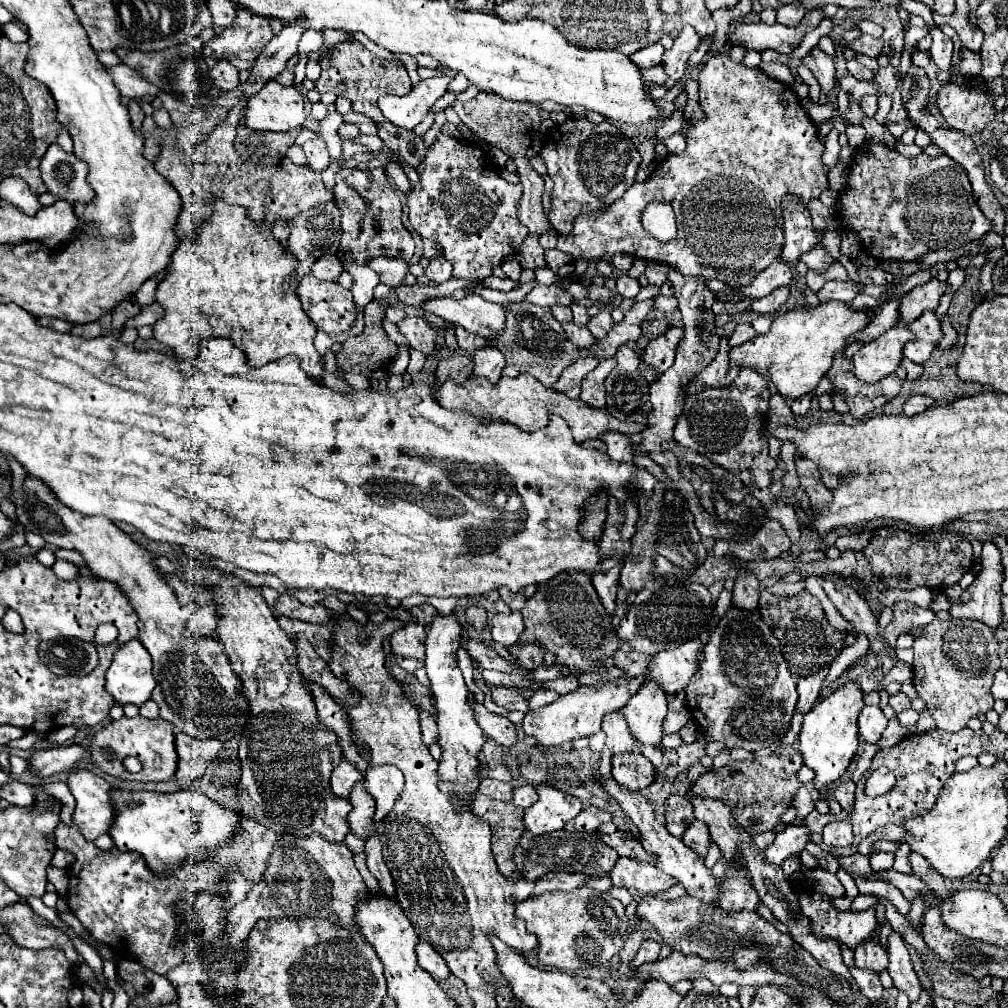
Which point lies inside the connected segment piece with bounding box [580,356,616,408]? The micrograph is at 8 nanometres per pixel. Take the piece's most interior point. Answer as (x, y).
(593, 391)

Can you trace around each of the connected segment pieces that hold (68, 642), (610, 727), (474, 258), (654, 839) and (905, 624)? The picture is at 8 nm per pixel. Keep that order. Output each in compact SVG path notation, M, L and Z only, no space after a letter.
M56 638L40 642L40 660L58 676L86 676L98 664L96 646L78 638Z
M622 712L606 714L604 716L604 722L602 722L602 730L606 732L606 746L614 754L628 752L636 744L636 738L628 730L628 722L624 720L624 714Z
M438 134L426 160L416 168L420 184L408 194L408 214L412 228L422 236L440 244L444 258L454 266L456 278L484 280L492 274L492 266L500 264L506 256L516 254L528 230L518 220L518 202L522 196L520 184L506 182L494 168L492 158L468 140L456 140Z
M594 770L594 774L596 774L596 778L600 780L600 786L604 786L604 790L606 790L612 798L618 800L618 804L620 804L622 810L624 810L624 814L638 826L640 838L642 838L642 840L640 840L642 846L644 846L648 852L656 854L656 858L658 858L656 868L664 870L668 876L672 876L672 878L676 878L680 884L684 884L684 888L688 890L690 896L702 898L704 902L714 902L716 896L718 896L718 890L716 890L716 882L714 882L712 872L704 866L704 860L702 860L700 856L696 856L680 838L672 836L672 834L666 830L666 826L658 822L652 802L650 802L642 792L624 790L624 786L618 786L618 782L616 782L612 776L604 778L598 770Z
M896 602L892 606L892 612L894 612L894 620L882 630L884 632L884 640L892 648L896 648L898 634L910 632L912 628L924 626L924 624L928 624L928 622L934 620L934 612L932 610L920 608L920 606L912 604L912 602Z

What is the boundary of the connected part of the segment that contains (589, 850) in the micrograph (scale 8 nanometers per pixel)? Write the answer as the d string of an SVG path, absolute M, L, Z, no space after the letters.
M524 830L518 846L514 848L514 856L512 856L512 862L518 866L524 880L538 880L540 876L544 876L552 870L602 876L612 870L616 860L618 860L616 850L612 850L610 846L600 842L596 838L596 834L568 832L568 830L558 830L558 832L542 834L542 836L534 836L530 830Z

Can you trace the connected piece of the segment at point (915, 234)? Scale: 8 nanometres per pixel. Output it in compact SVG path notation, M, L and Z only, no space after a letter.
M864 142L852 160L850 182L834 208L838 224L854 230L876 260L916 260L930 250L980 240L992 222L972 198L966 170L948 156L906 158L882 144Z

